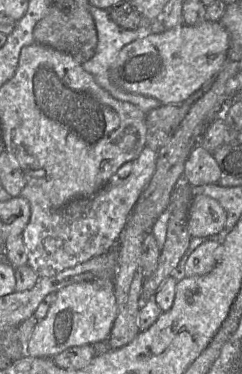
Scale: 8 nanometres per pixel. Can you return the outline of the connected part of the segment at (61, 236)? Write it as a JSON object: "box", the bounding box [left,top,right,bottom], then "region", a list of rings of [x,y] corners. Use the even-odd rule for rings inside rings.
{"box":[21,147,158,277],"region":[[[145,147],[139,156],[122,165],[96,193],[76,198],[63,207],[53,208],[44,191],[26,184],[21,195],[30,204],[30,219],[22,232],[28,266],[42,277],[52,277],[79,263],[110,251],[142,193],[156,171],[158,151]]]}

